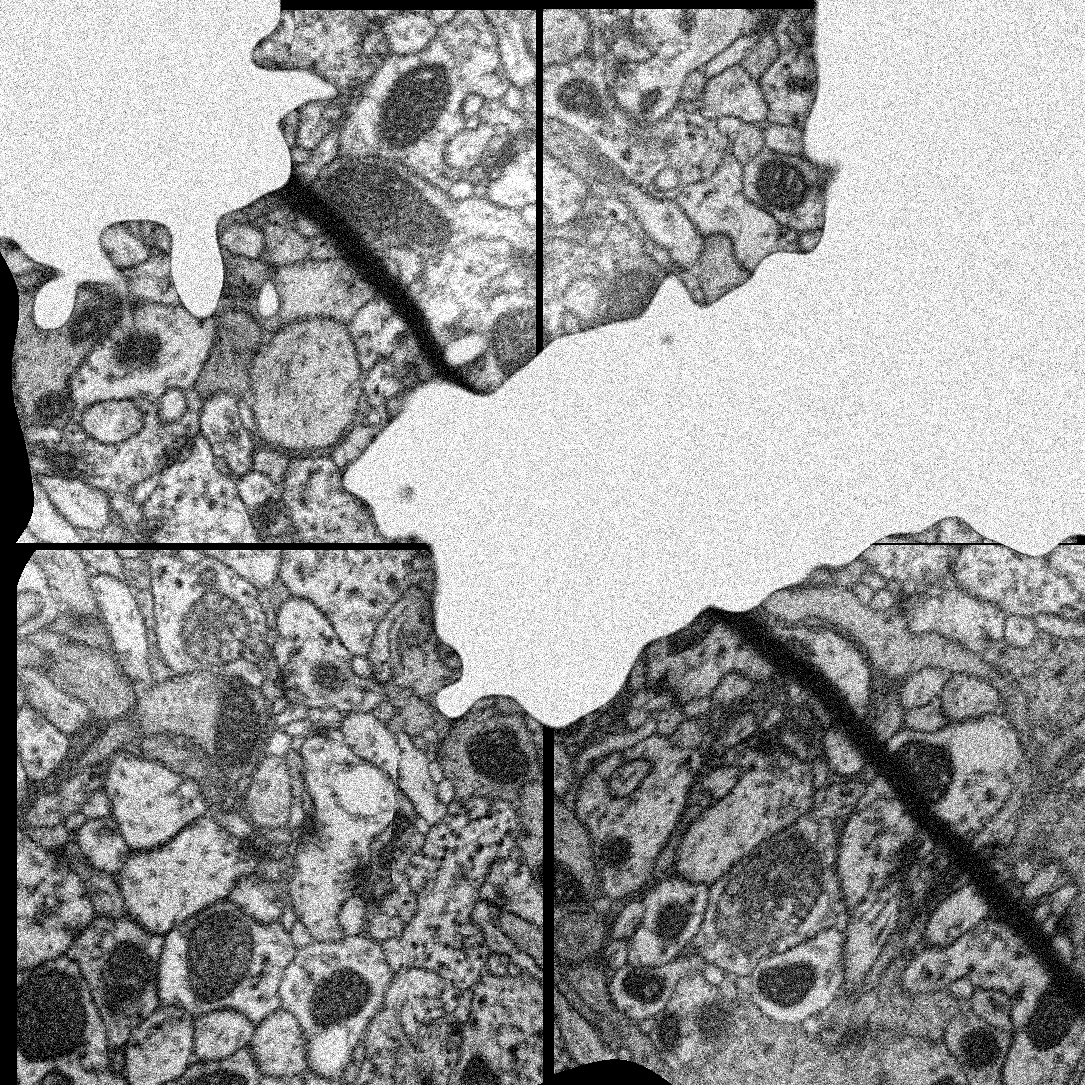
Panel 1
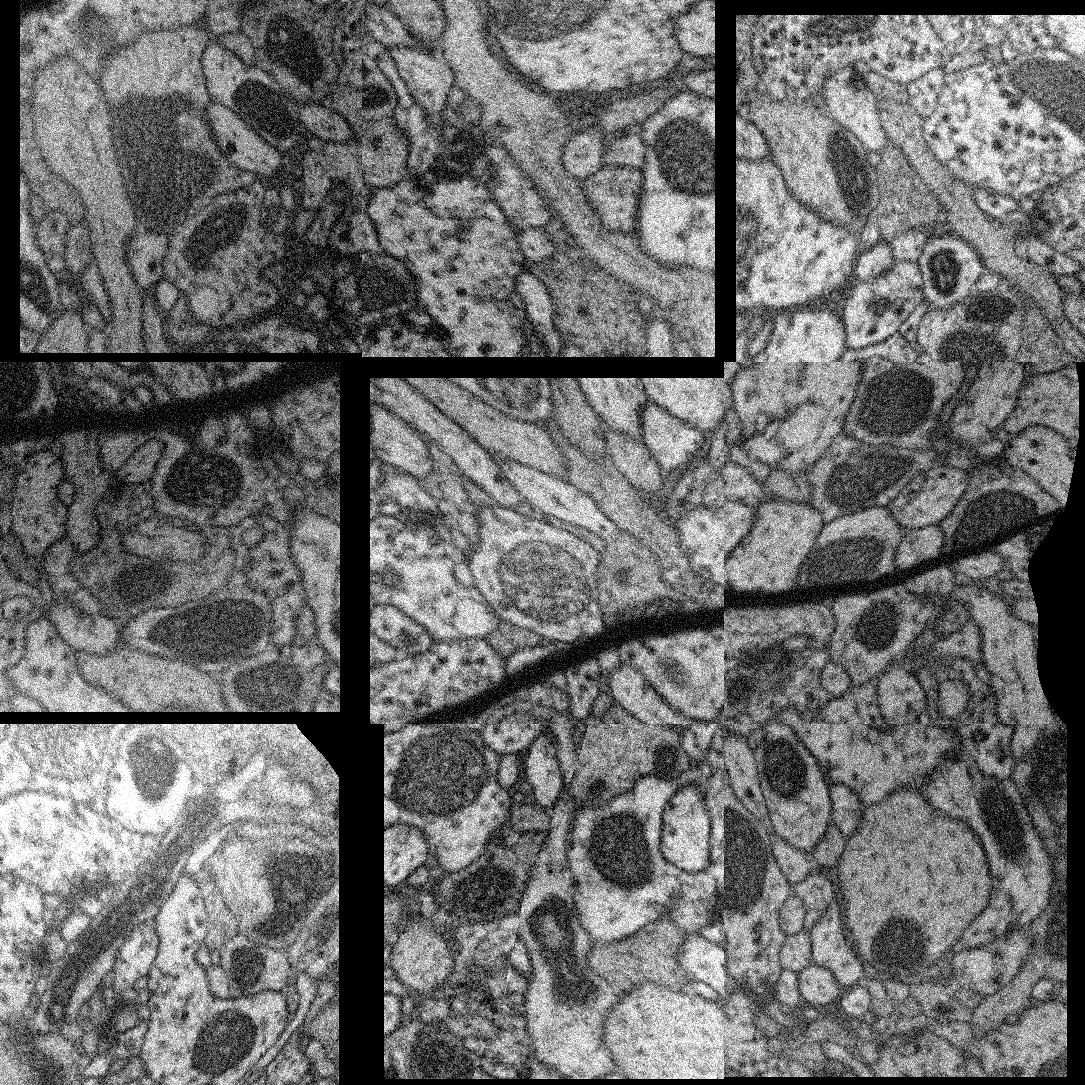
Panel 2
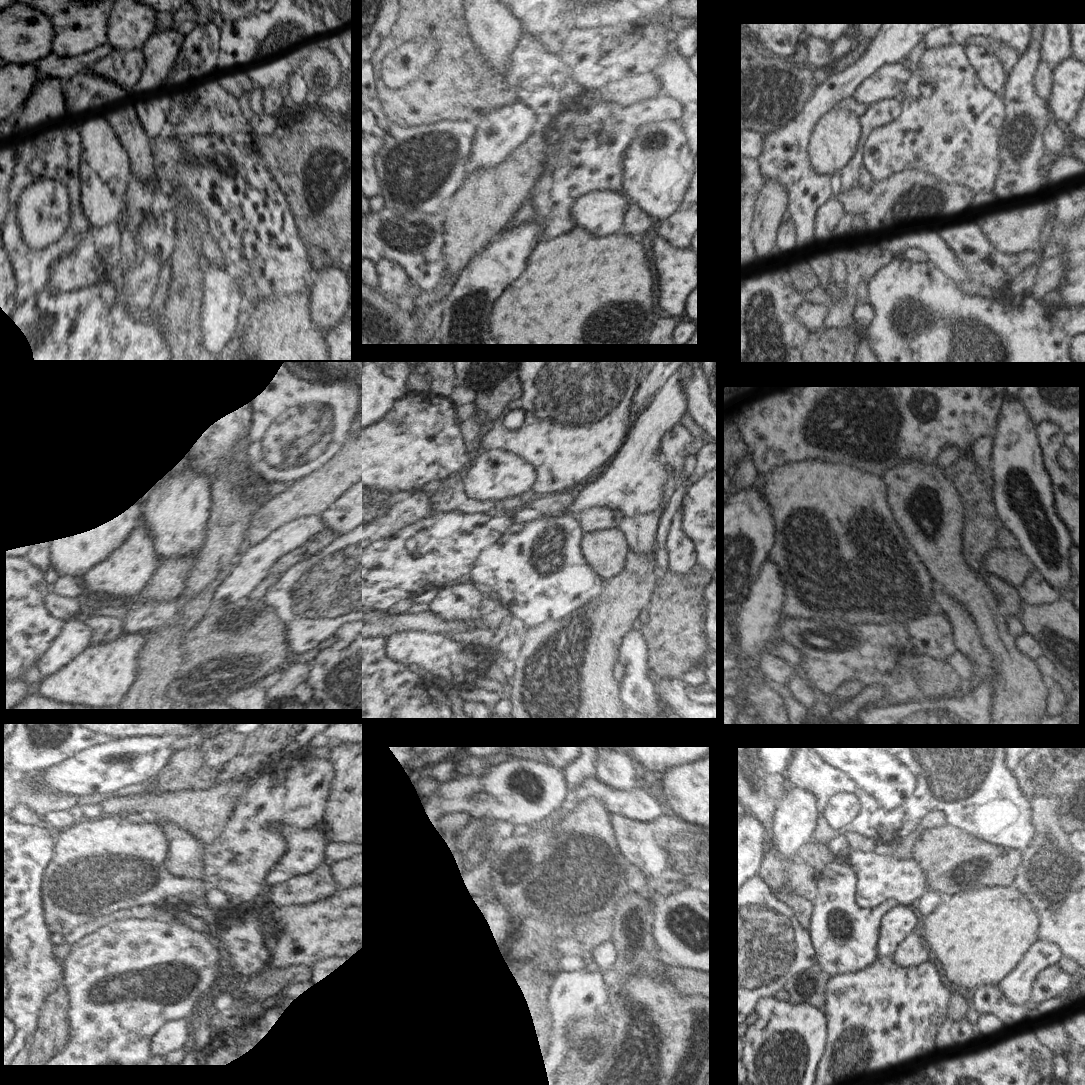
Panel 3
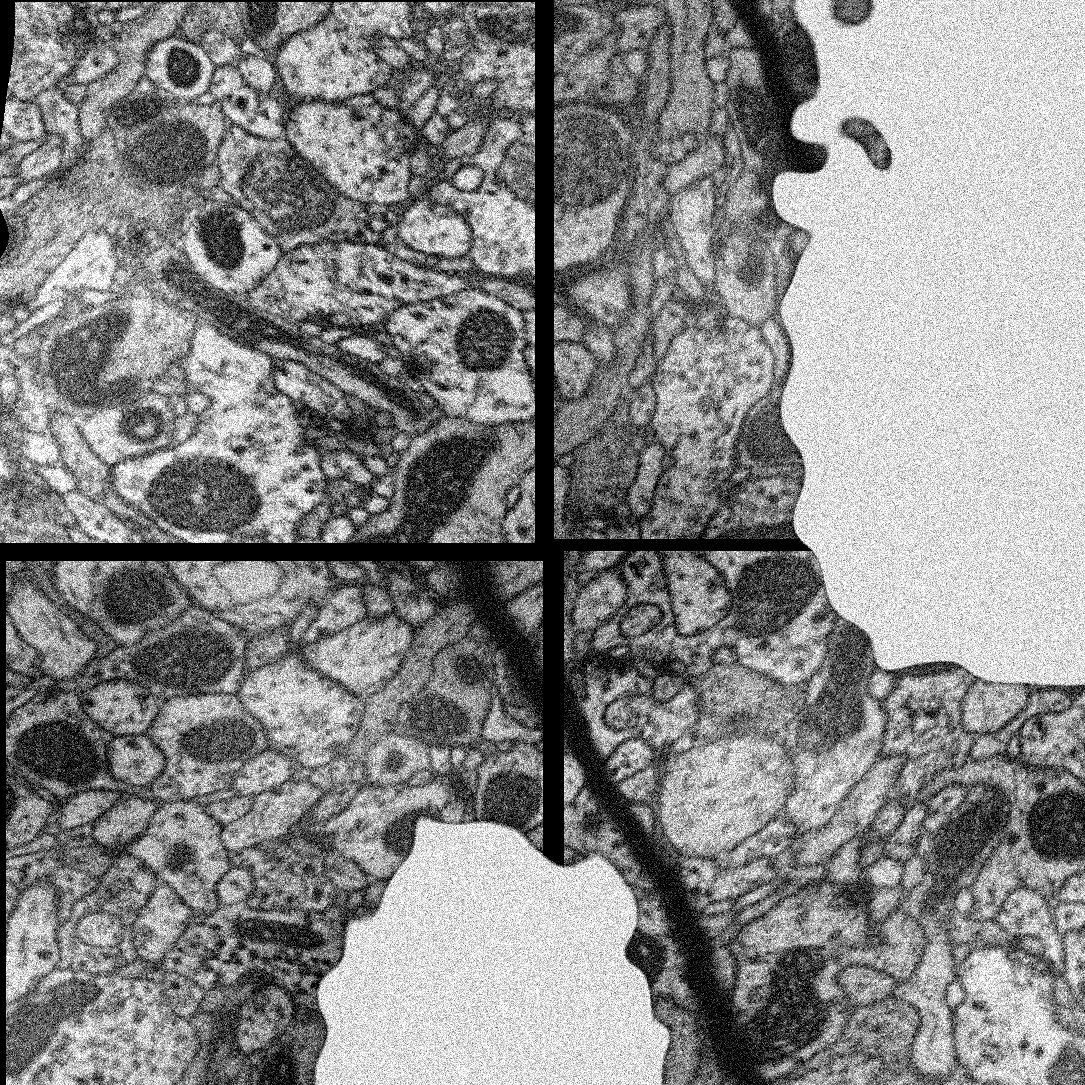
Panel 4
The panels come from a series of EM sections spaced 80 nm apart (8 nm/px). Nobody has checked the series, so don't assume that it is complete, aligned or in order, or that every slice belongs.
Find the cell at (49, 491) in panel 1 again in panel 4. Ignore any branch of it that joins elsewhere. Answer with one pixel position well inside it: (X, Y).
(601, 600)

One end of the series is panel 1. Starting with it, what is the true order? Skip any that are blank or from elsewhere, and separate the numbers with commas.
1, 2, 4, 3

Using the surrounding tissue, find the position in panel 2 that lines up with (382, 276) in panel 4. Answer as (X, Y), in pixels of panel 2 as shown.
(17, 839)

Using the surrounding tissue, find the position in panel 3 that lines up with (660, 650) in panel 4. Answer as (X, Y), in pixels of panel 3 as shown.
(877, 827)

